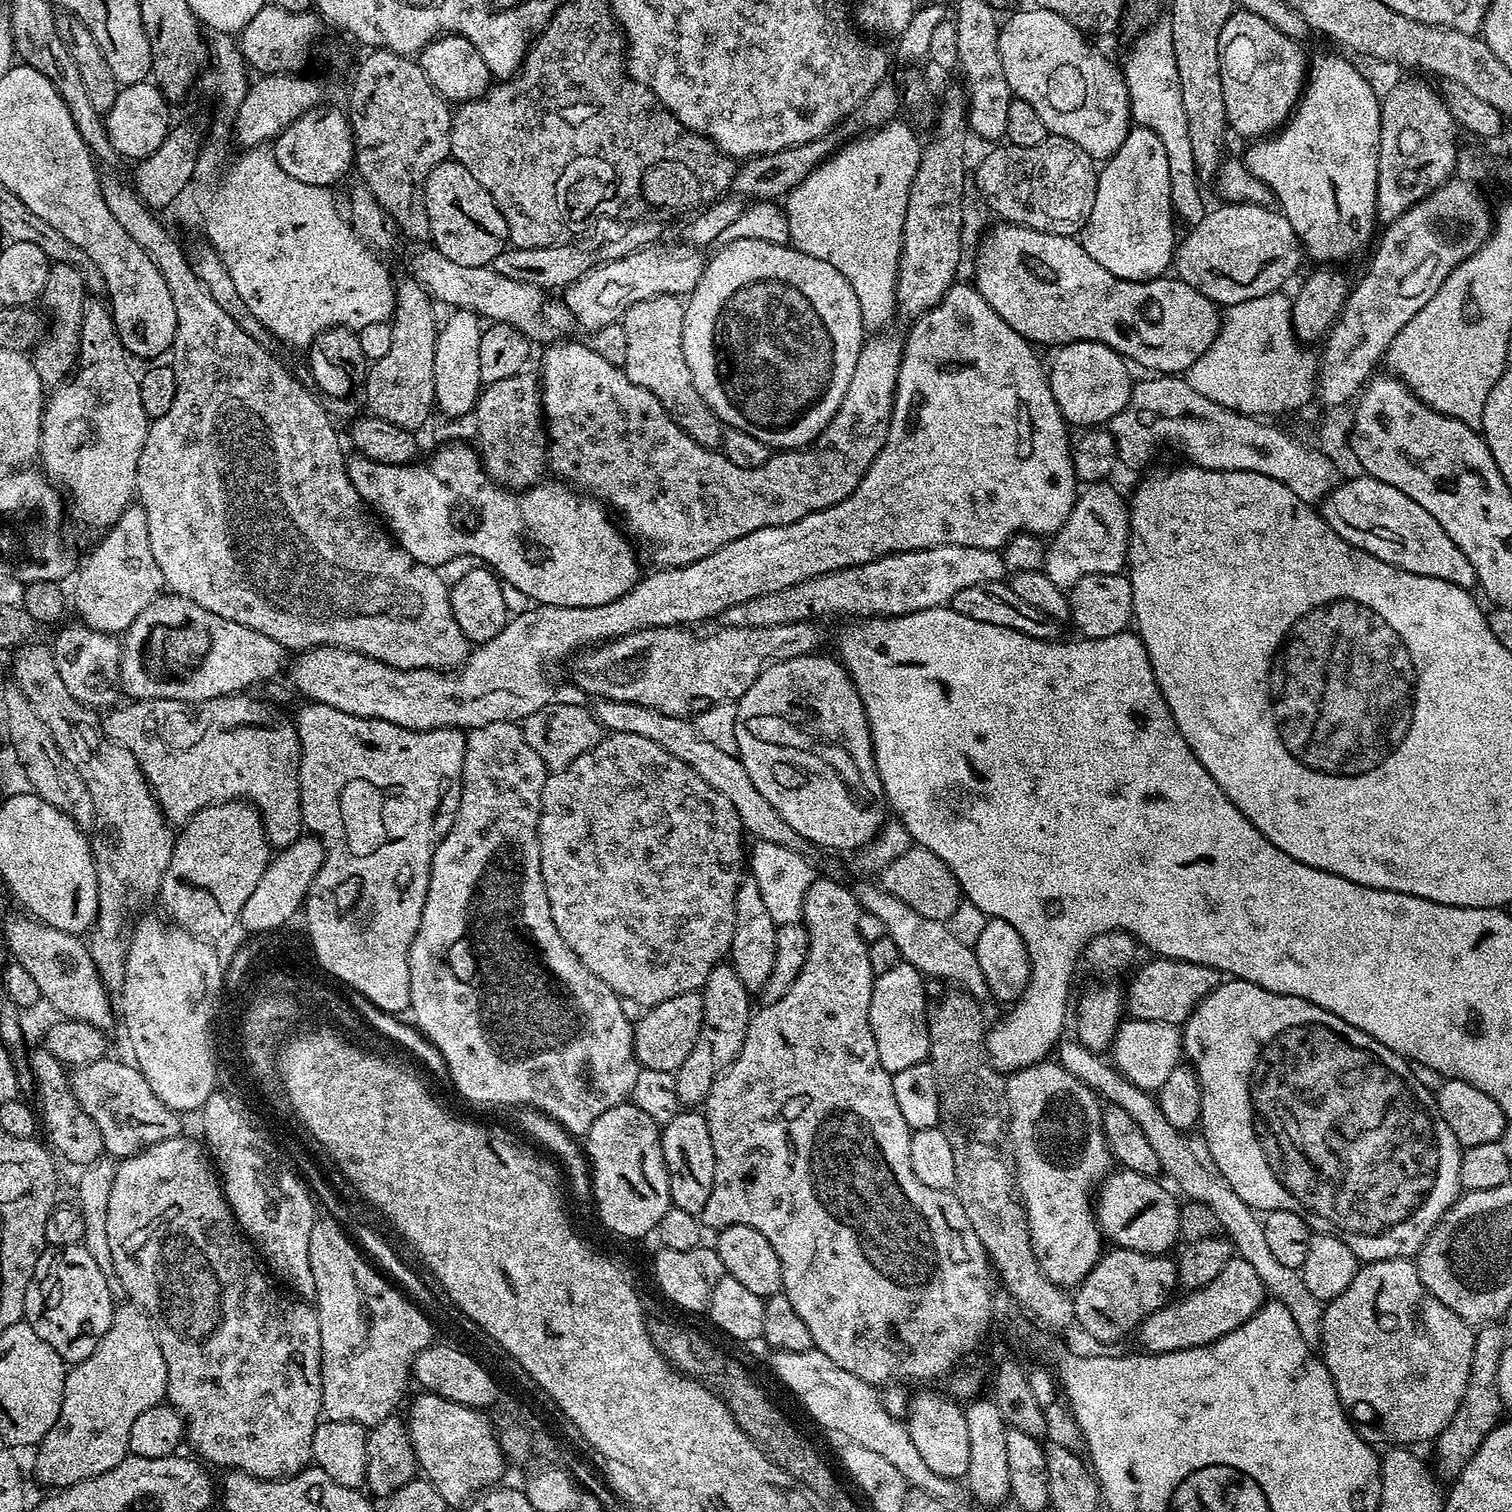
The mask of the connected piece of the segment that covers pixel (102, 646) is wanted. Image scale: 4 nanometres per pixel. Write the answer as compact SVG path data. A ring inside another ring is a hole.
M82 622L75 623L69 628L62 629L53 640L50 640L58 674L61 675L66 690L70 690L70 694L74 694L78 702L88 705L93 710L101 710L100 708L104 707L107 709L117 703L116 692L118 696L120 688L121 641L111 632L99 632L87 628Z

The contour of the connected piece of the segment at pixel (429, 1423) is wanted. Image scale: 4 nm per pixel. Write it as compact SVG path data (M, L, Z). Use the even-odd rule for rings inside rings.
M421 1391L420 1396L412 1400L412 1405L408 1408L406 1423L410 1440L414 1446L416 1463L423 1479L433 1484L442 1494L442 1498L449 1506L467 1506L472 1503L477 1494L499 1485L504 1476L504 1464L506 1457L504 1451L500 1449L500 1438L497 1429L492 1429L492 1424L487 1420L483 1411L462 1406L458 1402L450 1402L450 1398L435 1396L433 1392Z

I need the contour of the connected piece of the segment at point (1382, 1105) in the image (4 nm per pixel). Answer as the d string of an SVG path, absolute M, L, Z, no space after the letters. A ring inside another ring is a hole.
M1225 979L1205 1000L1201 1000L1192 1017L1182 1025L1184 1037L1183 1055L1187 1063L1195 1068L1202 1090L1202 1114L1199 1127L1204 1128L1204 1140L1215 1171L1224 1177L1234 1194L1257 1210L1273 1212L1290 1210L1308 1223L1313 1233L1325 1232L1336 1236L1350 1250L1354 1250L1357 1261L1389 1260L1390 1258L1412 1258L1426 1242L1430 1230L1456 1203L1462 1189L1458 1178L1460 1165L1460 1143L1454 1138L1454 1130L1446 1126L1446 1118L1436 1105L1433 1092L1426 1090L1418 1078L1414 1078L1412 1064L1394 1050L1382 1046L1370 1034L1342 1022L1334 1014L1314 1006L1310 1001L1297 996L1279 996L1250 980Z

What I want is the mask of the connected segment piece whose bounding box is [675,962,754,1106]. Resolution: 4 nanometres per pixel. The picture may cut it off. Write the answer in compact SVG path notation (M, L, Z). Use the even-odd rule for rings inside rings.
M721 962L714 970L710 970L710 978L706 978L702 989L704 998L704 1017L701 1030L698 1032L694 1048L690 1050L686 1060L675 1071L676 1092L679 1103L684 1106L703 1105L710 1094L714 1082L738 1058L742 1050L742 1042L746 1042L748 1023L754 1015L754 1007L748 999L748 988L742 984L731 963Z

